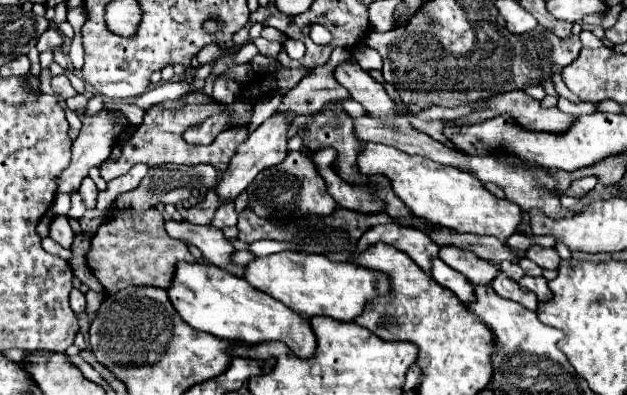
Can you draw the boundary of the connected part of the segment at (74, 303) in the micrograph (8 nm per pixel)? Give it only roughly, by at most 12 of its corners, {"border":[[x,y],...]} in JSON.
{"border":[[76,288],[70,292],[70,306],[76,314],[84,312],[86,298]]}

